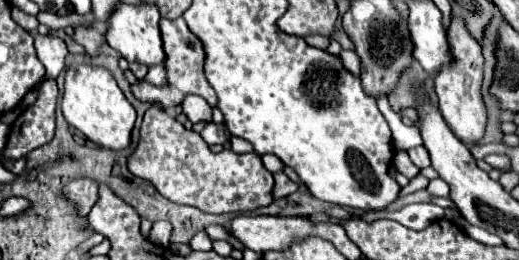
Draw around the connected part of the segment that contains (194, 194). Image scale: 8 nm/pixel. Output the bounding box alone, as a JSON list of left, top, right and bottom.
[129,106,273,212]

